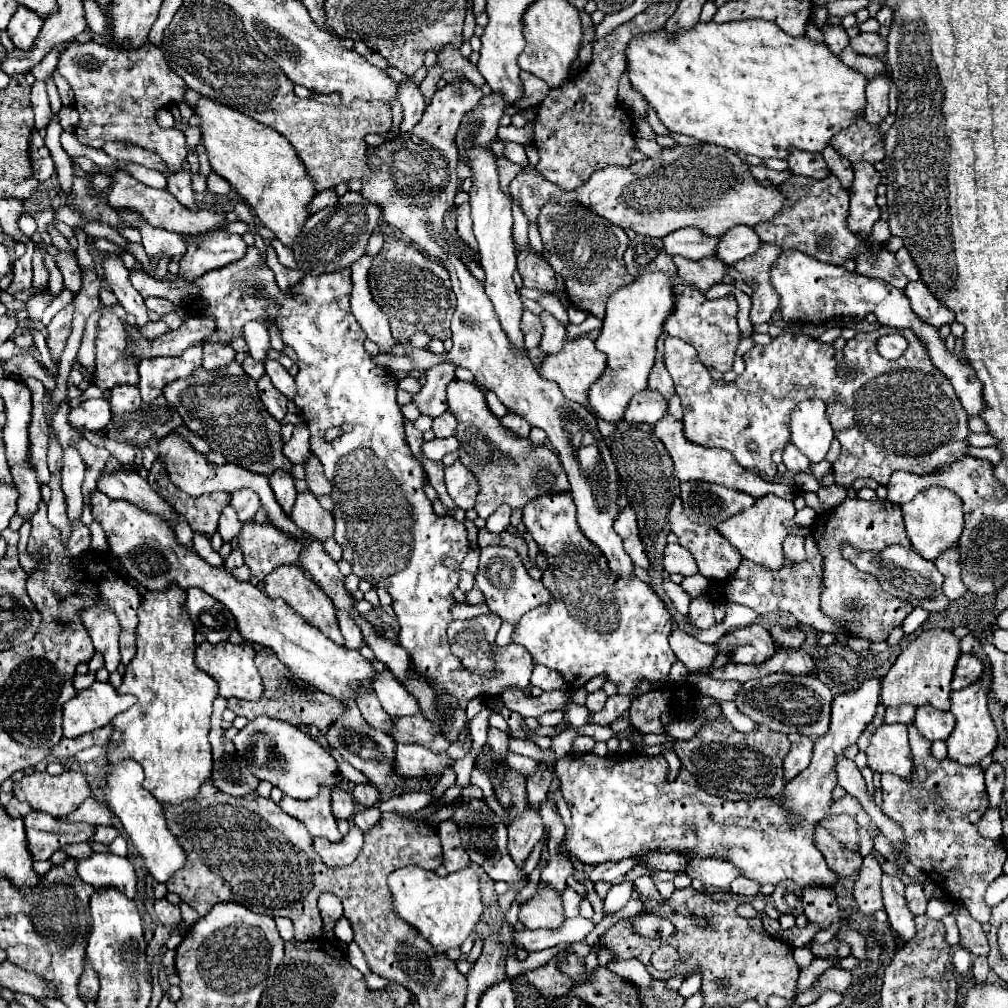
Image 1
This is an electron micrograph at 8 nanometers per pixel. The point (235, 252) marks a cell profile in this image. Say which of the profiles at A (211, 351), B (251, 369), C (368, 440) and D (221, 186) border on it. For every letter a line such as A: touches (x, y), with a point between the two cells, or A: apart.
A: apart
B: apart
C: touches (221, 266)
D: apart

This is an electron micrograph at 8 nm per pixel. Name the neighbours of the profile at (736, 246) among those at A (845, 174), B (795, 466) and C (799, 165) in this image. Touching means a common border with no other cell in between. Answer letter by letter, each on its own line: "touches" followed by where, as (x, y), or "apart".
A: apart
B: apart
C: apart

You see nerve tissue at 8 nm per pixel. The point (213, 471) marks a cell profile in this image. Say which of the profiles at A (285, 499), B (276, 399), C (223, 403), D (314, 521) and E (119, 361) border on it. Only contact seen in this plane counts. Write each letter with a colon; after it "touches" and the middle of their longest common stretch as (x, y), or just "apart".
A: touches (274, 498)
B: apart
C: touches (246, 468)
D: touches (296, 525)
E: apart

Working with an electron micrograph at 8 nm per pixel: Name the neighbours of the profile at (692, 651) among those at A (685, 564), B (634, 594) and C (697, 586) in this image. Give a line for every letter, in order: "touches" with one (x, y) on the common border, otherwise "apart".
A: apart
B: touches (670, 646)
C: apart

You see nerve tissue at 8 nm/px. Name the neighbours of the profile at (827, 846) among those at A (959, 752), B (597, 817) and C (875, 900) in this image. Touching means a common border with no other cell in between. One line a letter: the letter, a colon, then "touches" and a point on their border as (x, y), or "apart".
A: apart
B: touches (821, 852)
C: touches (860, 866)

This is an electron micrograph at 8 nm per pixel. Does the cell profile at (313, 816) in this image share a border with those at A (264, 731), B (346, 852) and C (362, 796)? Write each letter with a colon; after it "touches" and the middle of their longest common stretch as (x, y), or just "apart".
A: touches (312, 796)
B: touches (328, 838)
C: apart

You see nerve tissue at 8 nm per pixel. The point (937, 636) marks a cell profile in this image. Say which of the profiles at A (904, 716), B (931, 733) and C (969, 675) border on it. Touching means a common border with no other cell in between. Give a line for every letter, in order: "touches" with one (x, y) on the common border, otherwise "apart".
A: touches (903, 704)
B: touches (933, 708)
C: touches (953, 672)

